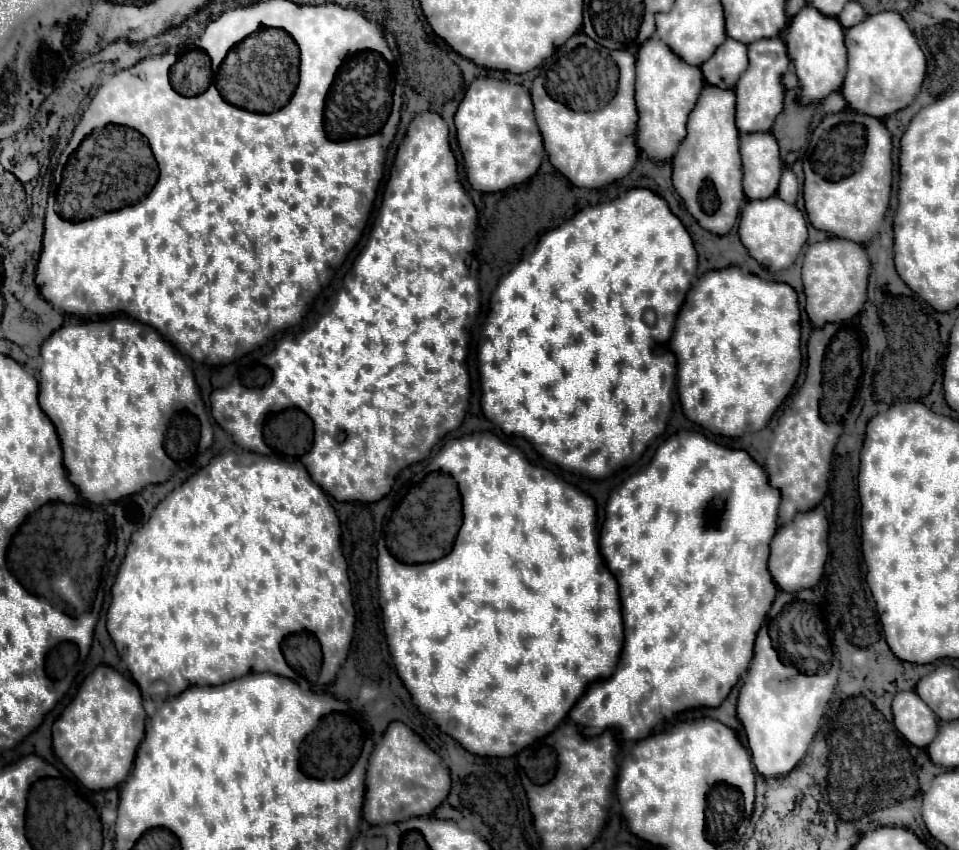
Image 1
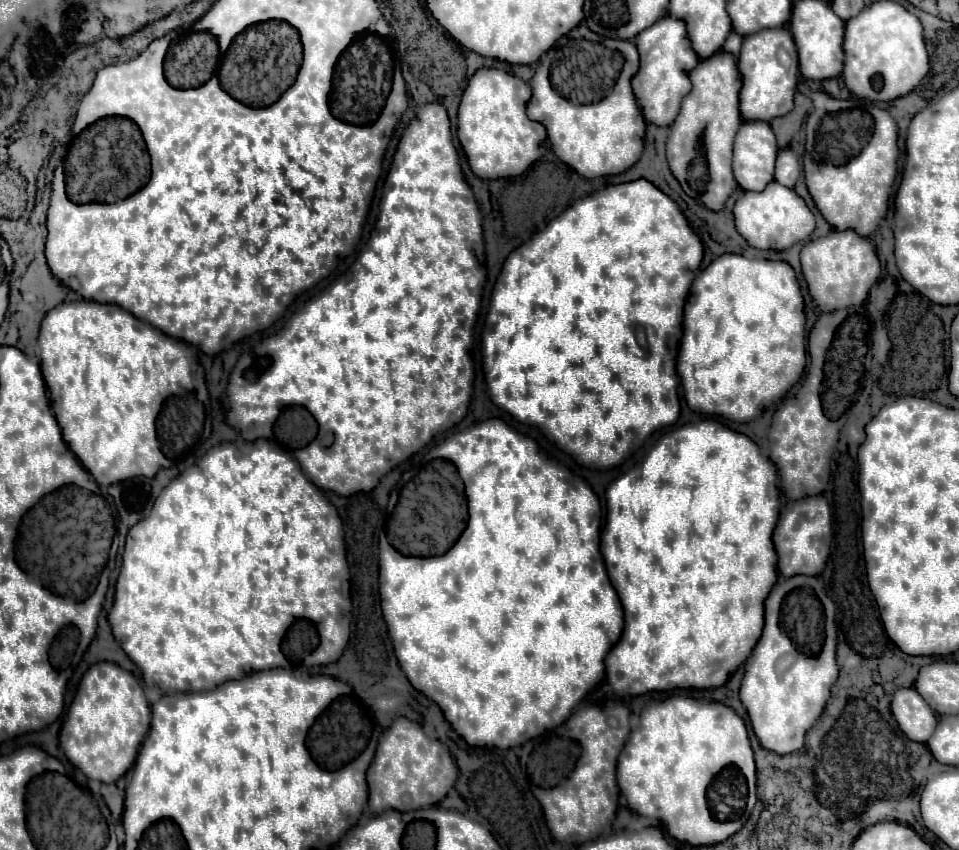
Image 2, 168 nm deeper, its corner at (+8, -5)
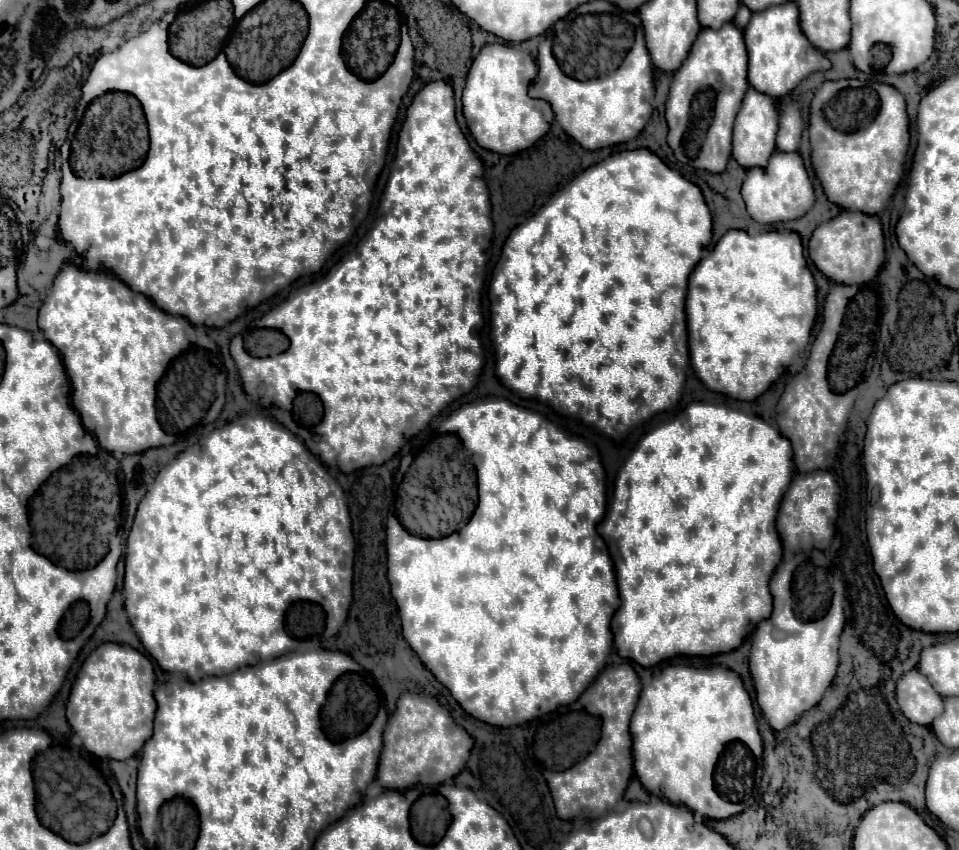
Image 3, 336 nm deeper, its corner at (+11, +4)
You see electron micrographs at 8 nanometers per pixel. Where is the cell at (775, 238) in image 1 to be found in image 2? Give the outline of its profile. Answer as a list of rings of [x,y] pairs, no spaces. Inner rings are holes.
[[[771,182],[763,192],[745,192],[737,200],[733,214],[737,232],[757,250],[787,250],[795,242],[809,238],[815,228],[815,218],[805,202],[795,194],[795,190],[789,190],[777,182]]]

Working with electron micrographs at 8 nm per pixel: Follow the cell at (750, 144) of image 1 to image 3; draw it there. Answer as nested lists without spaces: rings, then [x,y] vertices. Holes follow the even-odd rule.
[[[750,87],[744,95],[742,107],[736,115],[734,123],[734,139],[732,139],[732,157],[744,167],[764,167],[770,155],[776,149],[776,133],[778,133],[778,101],[770,95],[764,95]]]

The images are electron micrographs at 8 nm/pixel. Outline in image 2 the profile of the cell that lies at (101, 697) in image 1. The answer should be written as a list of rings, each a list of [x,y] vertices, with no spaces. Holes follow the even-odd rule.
[[[99,662],[85,672],[67,720],[59,732],[59,746],[67,760],[87,778],[111,784],[135,762],[137,750],[149,730],[151,710],[139,680],[111,662]]]

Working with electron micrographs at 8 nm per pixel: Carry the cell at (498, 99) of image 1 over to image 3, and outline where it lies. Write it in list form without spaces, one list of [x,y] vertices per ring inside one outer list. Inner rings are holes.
[[[492,43],[480,49],[470,67],[462,93],[468,129],[476,137],[480,147],[510,155],[532,147],[532,143],[548,133],[554,119],[552,107],[542,99],[528,97],[528,87],[536,75],[538,67],[530,51],[512,47],[508,43]]]

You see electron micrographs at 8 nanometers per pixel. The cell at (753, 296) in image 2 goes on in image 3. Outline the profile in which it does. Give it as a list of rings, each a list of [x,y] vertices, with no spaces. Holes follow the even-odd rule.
[[[730,229],[690,275],[686,295],[690,361],[702,383],[734,399],[752,401],[764,393],[782,373],[786,361],[806,349],[818,315],[816,281],[806,265],[800,233],[764,231],[750,237],[742,229]]]

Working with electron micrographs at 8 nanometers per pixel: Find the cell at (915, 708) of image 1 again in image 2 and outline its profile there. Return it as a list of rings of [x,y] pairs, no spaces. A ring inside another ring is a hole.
[[[899,688],[891,702],[891,714],[901,732],[915,742],[927,742],[937,726],[937,718],[929,704],[917,694],[915,688]]]

